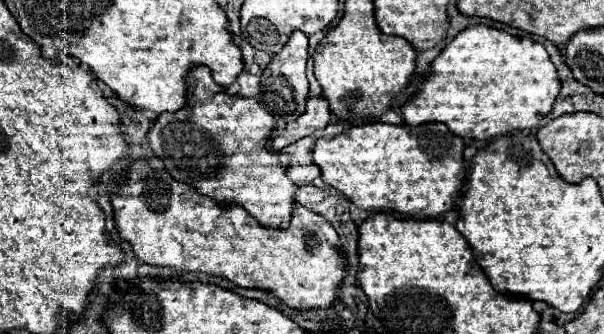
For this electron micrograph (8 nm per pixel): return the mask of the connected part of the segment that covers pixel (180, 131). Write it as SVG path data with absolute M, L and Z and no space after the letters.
M195 66L187 76L187 104L179 112L165 112L153 122L149 130L149 144L157 158L163 160L167 172L183 184L189 184L201 196L209 196L219 204L243 206L265 228L285 230L291 224L295 208L295 196L299 186L287 178L289 156L281 152L269 152L265 148L267 138L275 130L275 116L271 116L257 100L229 96L215 84L207 66Z

